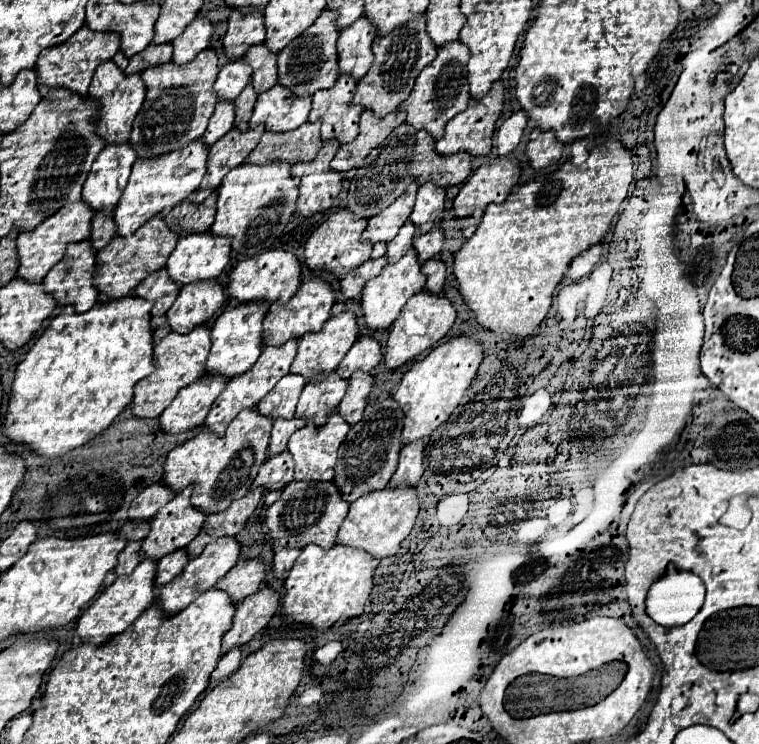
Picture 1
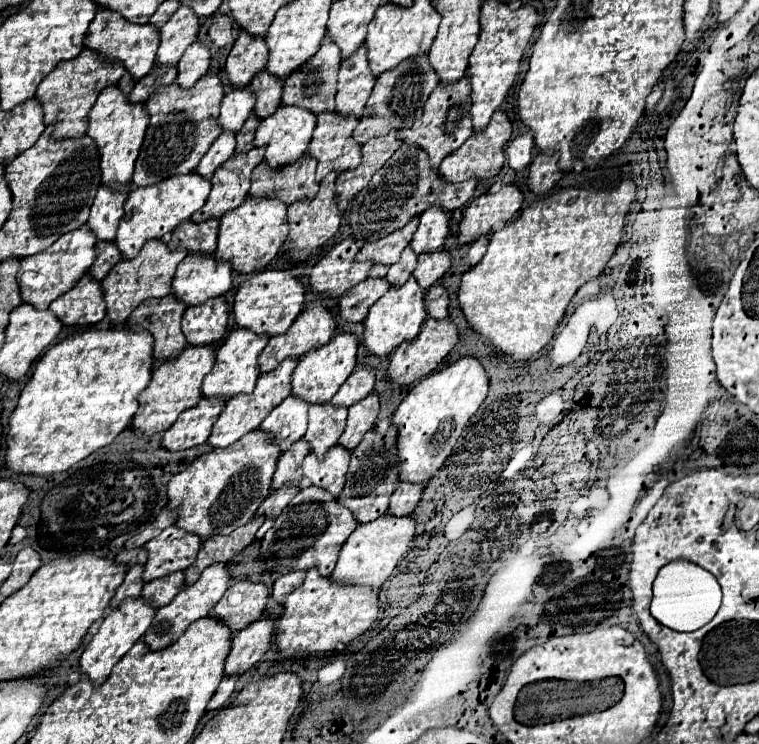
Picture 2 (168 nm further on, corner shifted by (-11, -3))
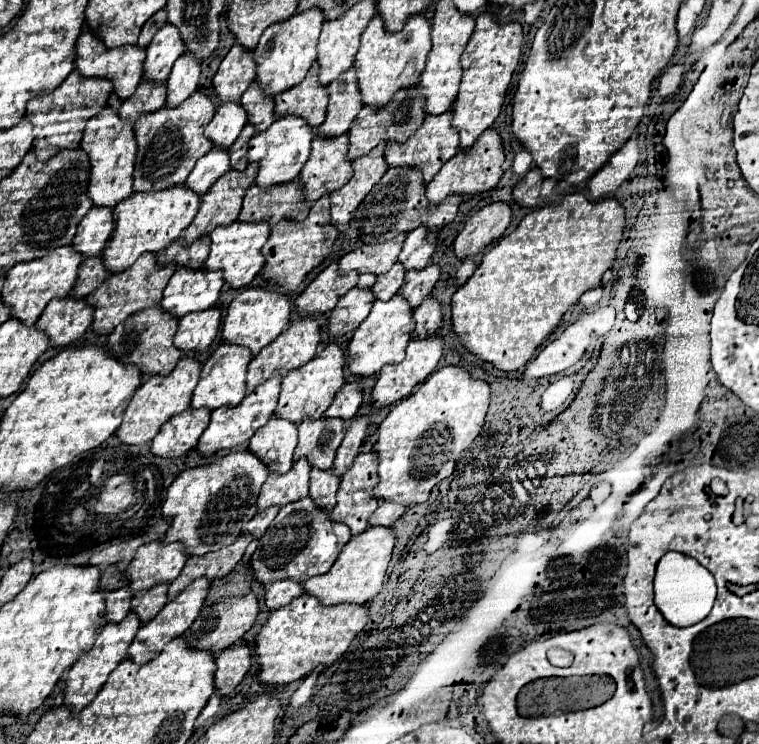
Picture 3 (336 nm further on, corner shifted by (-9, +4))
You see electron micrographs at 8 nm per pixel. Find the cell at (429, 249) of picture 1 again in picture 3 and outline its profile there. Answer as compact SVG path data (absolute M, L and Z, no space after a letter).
M430 264L422 270L408 270L400 292L410 302L410 306L416 308L426 298L426 294L432 292L438 278L440 278L440 266L438 264Z

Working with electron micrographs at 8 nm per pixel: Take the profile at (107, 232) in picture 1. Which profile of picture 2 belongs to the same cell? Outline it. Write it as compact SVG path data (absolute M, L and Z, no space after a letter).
M98 243L96 245L96 261L88 269L88 275L96 281L102 281L118 261L120 261L120 253L114 243Z

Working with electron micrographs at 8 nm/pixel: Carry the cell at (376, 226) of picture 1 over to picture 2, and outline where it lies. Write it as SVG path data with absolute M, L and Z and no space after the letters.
M414 217L404 229L382 237L380 241L374 243L366 243L360 253L356 255L356 261L372 261L374 265L394 265L400 261L400 253L404 251L404 247L410 243L414 231L418 227L418 217Z

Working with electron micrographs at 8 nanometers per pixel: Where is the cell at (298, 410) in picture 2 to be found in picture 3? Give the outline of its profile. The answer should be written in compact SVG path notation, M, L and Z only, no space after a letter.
M272 416L266 426L250 438L250 452L268 464L270 472L284 474L292 466L292 456L298 440L298 426L280 416Z

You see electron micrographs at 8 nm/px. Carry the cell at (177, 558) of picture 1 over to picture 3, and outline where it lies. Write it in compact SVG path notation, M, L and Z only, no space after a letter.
M164 582L158 588L152 586L148 590L134 594L132 612L136 612L142 622L148 622L166 606L166 602L168 602L168 584Z

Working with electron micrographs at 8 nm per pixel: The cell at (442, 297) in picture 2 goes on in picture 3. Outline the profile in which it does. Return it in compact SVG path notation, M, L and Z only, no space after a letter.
M428 296L422 300L422 304L414 310L414 318L416 318L416 330L414 336L426 336L426 334L434 334L442 322L442 310L440 310L440 302L434 296Z

